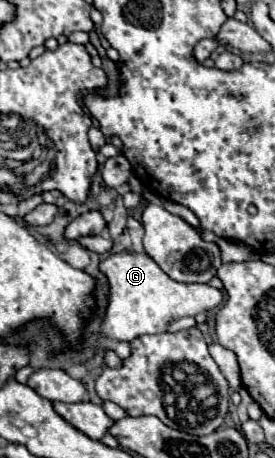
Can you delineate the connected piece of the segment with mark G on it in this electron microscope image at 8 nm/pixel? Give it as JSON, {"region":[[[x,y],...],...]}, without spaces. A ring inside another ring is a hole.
{"region":[[[112,253],[100,263],[110,283],[110,303],[102,321],[102,333],[118,341],[132,341],[146,333],[164,333],[172,321],[194,317],[218,307],[224,299],[220,289],[202,283],[180,283],[170,279],[146,253]]]}

